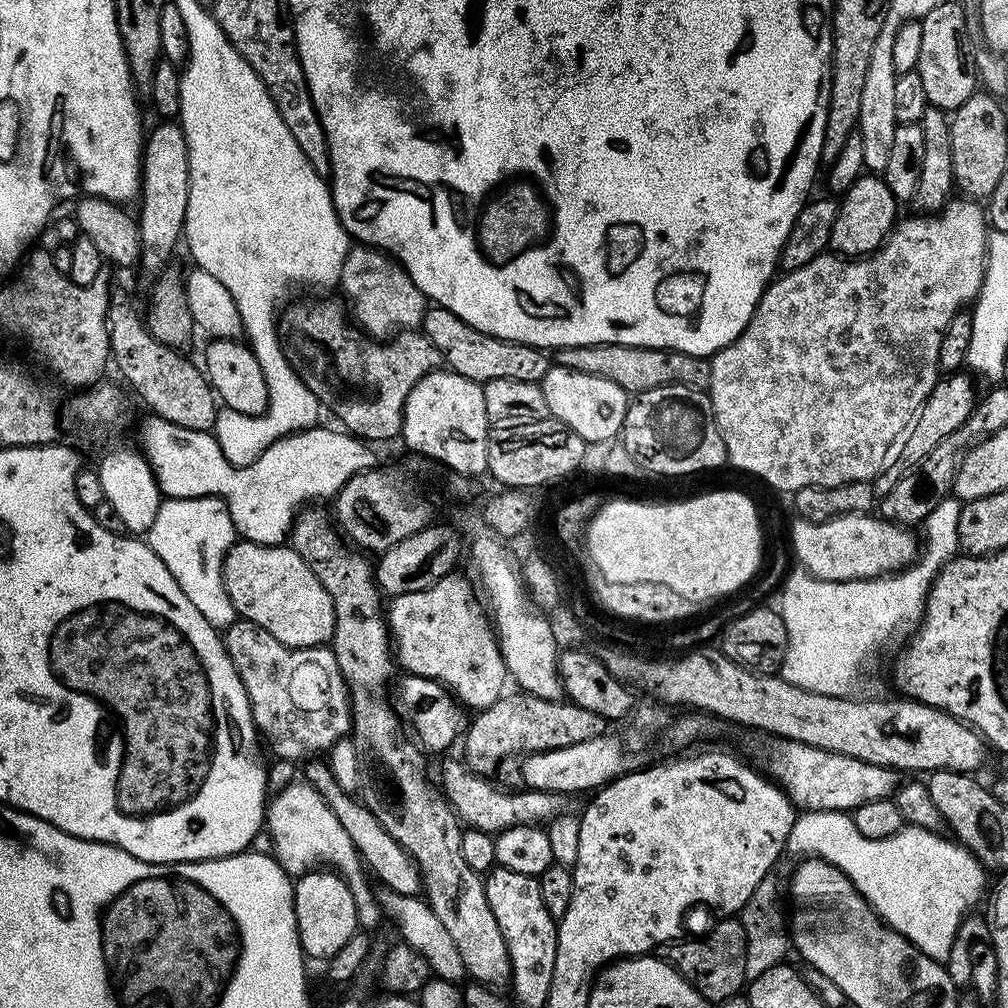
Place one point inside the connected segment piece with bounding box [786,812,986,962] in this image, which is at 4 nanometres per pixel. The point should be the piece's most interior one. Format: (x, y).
(922, 886)

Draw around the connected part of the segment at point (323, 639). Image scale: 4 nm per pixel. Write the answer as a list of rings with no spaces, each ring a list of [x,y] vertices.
[[[241,539],[239,542],[233,544],[224,556],[224,585],[226,586],[226,594],[230,598],[230,602],[234,602],[236,615],[239,619],[249,620],[258,626],[262,626],[262,630],[266,630],[266,634],[278,638],[278,642],[282,642],[288,648],[318,648],[327,645],[331,641],[334,634],[334,626],[336,625],[334,602],[330,598],[330,594],[326,594],[326,586],[322,586],[322,582],[316,577],[314,570],[296,553],[295,548],[291,546],[261,546],[253,544],[249,540]]]

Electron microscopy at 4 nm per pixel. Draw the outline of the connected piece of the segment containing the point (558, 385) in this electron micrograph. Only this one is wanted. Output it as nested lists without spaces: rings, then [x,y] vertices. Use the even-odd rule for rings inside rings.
[[[552,366],[542,387],[549,417],[563,422],[589,445],[600,444],[603,440],[615,441],[623,433],[630,396],[622,390],[622,386],[614,386],[614,382],[606,378],[594,378],[594,374],[578,374],[569,368]]]

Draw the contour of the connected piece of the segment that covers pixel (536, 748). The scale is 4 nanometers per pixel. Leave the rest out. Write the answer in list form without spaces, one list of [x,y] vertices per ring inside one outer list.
[[[505,694],[498,702],[471,717],[463,737],[463,759],[476,775],[491,777],[496,763],[507,756],[523,758],[533,752],[558,750],[562,746],[574,746],[574,742],[586,742],[605,735],[606,721],[598,714],[590,714],[590,710],[582,710],[582,706],[560,700],[543,700],[531,694],[520,695],[524,696]]]

